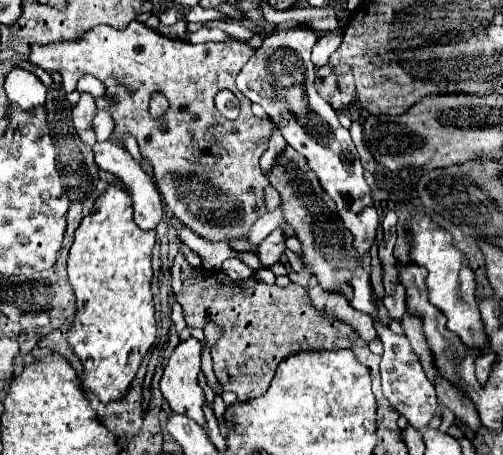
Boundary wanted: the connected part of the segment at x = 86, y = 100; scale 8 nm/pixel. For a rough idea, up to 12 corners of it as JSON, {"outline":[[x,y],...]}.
{"outline":[[81,93],[73,125],[83,143],[97,143],[93,131],[95,99]]}

